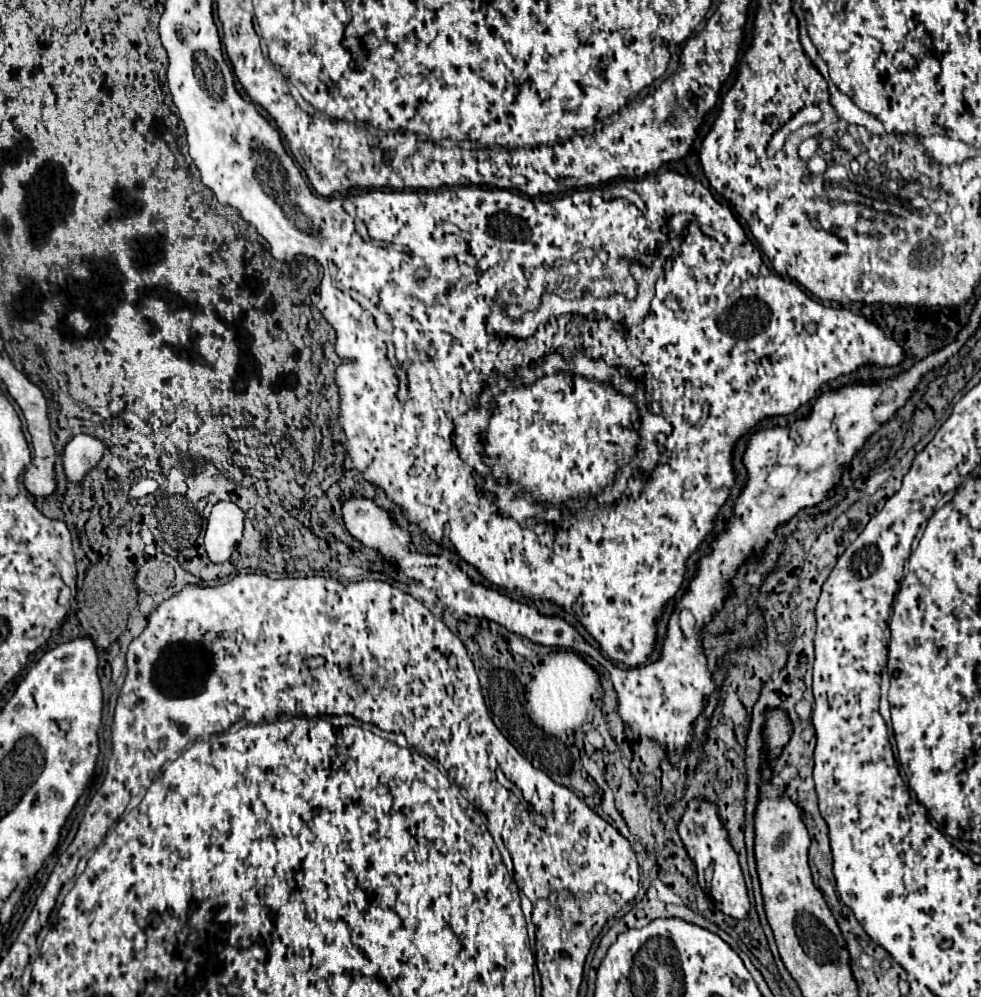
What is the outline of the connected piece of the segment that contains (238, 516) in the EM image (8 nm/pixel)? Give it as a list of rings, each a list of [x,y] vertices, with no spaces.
[[[218,502],[210,516],[204,536],[204,548],[214,564],[226,562],[236,550],[244,532],[244,512],[234,502]]]

